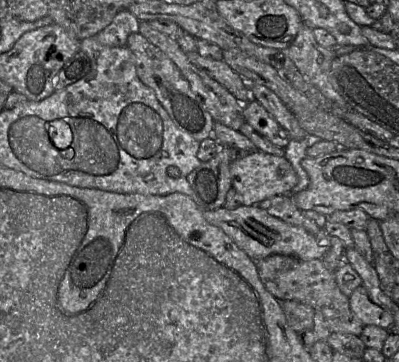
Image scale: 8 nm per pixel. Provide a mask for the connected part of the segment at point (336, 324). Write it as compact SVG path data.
M269 255L256 261L260 280L279 301L297 300L322 312L330 332L350 333L359 336L363 325L349 306L349 299L339 289L335 271L330 271L321 259L303 261L287 255Z

